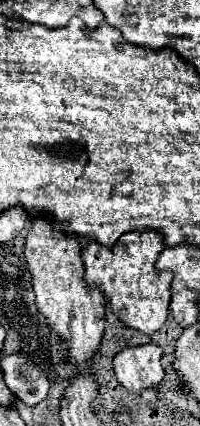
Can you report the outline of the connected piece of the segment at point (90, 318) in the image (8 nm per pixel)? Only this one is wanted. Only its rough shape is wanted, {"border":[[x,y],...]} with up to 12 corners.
{"border":[[36,219],[24,255],[36,307],[90,363],[104,297],[84,283],[80,239]]}

